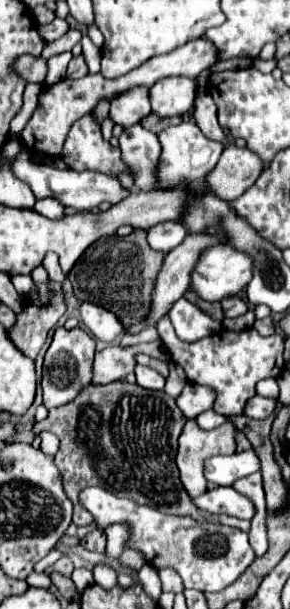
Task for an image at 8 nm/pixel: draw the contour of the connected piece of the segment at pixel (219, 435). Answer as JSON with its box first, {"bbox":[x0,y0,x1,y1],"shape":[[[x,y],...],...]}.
{"bbox":[176,420,236,498],"shape":[[[188,420],[182,434],[180,434],[180,448],[178,448],[178,456],[176,456],[176,464],[178,464],[178,470],[180,470],[180,480],[186,488],[186,492],[192,496],[192,498],[198,498],[206,492],[206,478],[204,478],[204,462],[206,458],[210,456],[216,456],[216,454],[232,454],[236,450],[236,426],[232,422],[226,422],[214,430],[204,430],[200,428],[194,420]]]}

